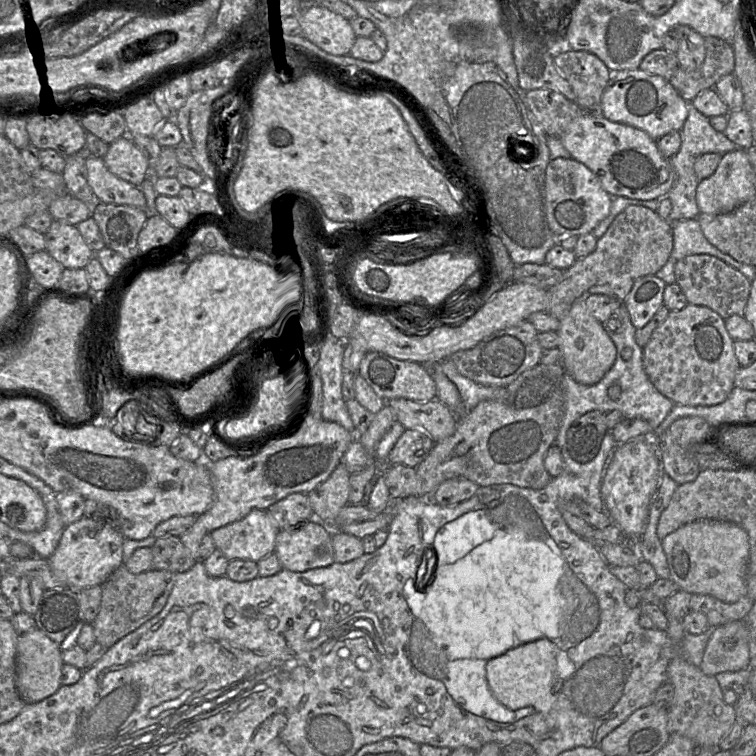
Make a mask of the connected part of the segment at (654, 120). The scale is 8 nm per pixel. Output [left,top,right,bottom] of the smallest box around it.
[598,69,688,140]

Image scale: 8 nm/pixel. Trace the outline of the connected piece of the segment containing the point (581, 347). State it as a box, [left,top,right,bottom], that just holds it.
[557,299,617,385]

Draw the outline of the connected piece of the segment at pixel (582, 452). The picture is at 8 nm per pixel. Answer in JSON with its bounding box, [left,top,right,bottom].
[567,411,609,465]

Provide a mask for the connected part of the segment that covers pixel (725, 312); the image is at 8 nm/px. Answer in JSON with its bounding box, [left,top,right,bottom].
[675,255,751,320]

